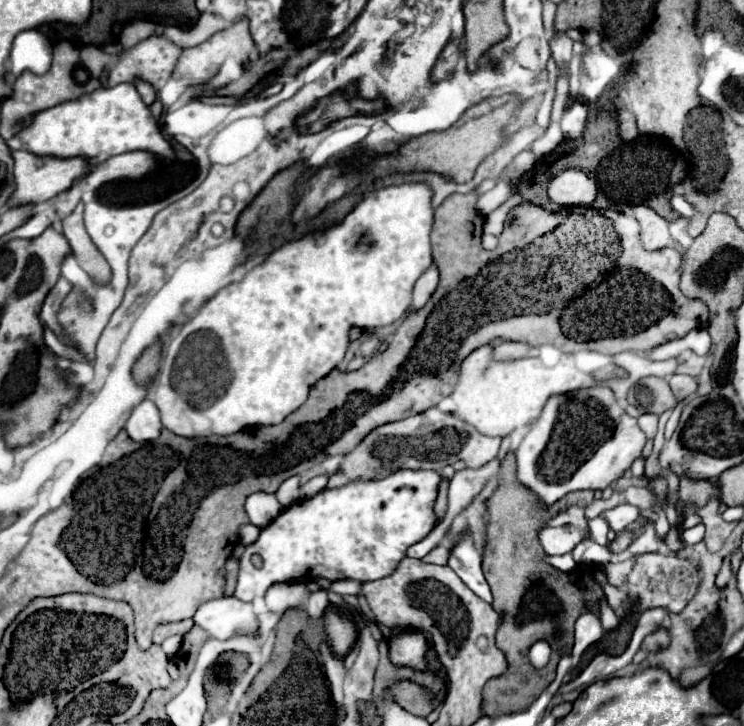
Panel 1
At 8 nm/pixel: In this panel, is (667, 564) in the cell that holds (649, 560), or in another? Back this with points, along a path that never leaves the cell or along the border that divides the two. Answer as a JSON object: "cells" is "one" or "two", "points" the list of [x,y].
{"cells":"one","points":[[658,560]]}

